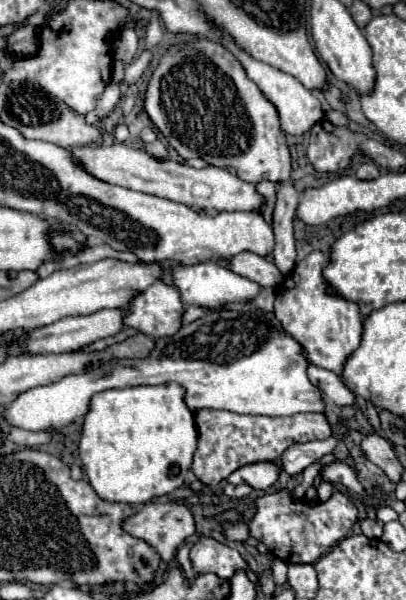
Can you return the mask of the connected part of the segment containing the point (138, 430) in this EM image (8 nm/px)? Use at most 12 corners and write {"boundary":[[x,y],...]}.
{"boundary":[[176,383],[101,391],[79,457],[93,491],[143,505],[197,449]]}

